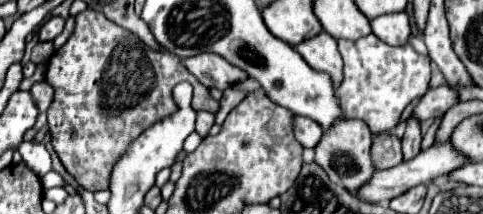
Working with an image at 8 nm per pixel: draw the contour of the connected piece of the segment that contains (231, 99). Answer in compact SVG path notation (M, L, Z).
M228 88L228 90L222 94L222 98L220 98L220 108L218 108L218 112L214 114L214 116L216 116L216 124L222 124L222 122L226 120L226 116L228 116L228 112L230 112L234 106L238 106L244 96L246 96L246 92Z

